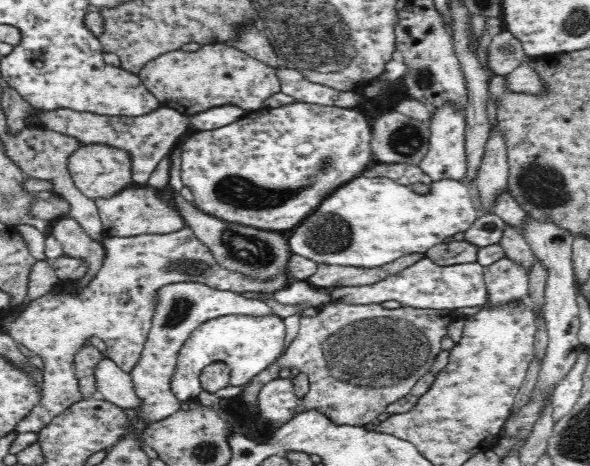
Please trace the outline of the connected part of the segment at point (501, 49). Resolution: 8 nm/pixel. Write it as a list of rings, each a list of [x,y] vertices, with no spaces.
[[[499,30],[490,40],[488,68],[495,75],[506,76],[518,68],[528,57],[520,41],[508,30]]]

